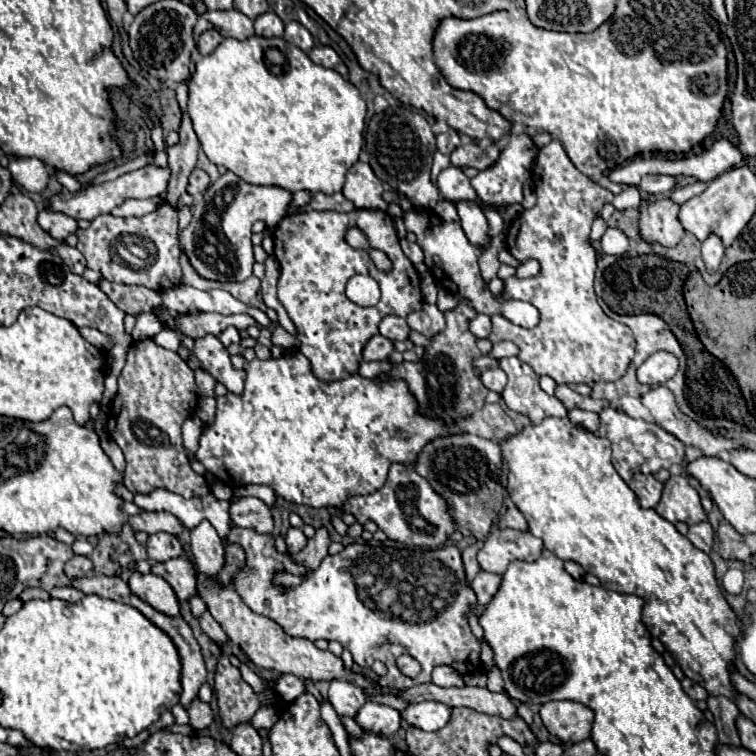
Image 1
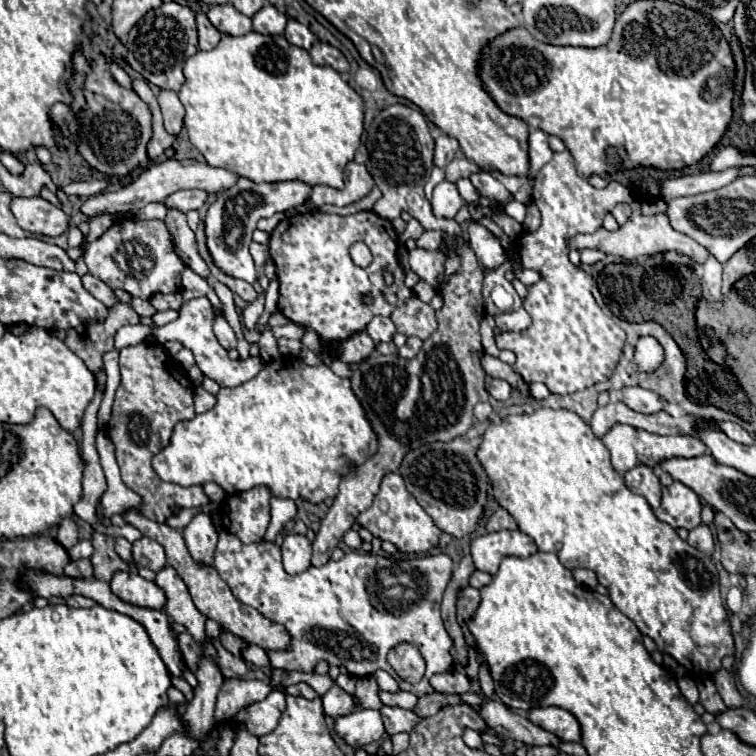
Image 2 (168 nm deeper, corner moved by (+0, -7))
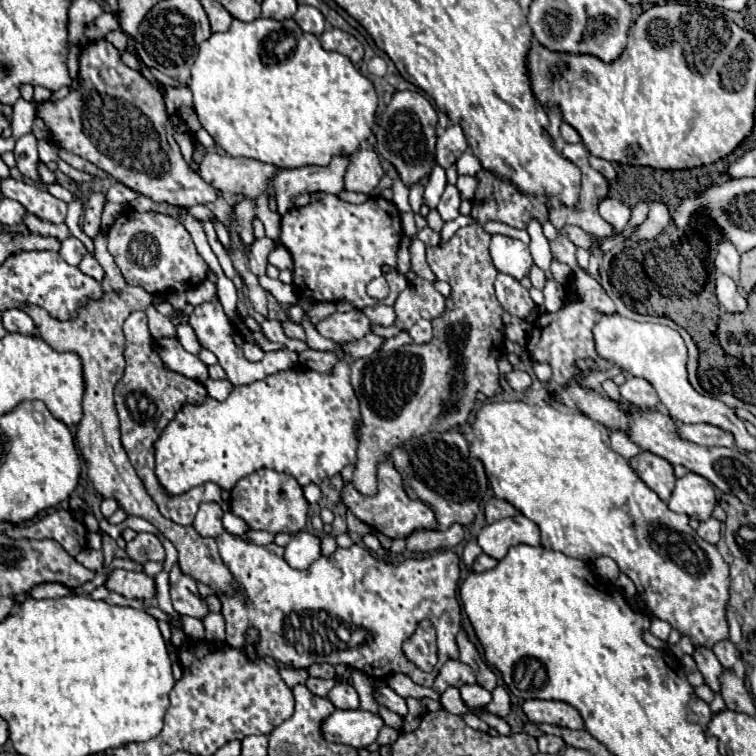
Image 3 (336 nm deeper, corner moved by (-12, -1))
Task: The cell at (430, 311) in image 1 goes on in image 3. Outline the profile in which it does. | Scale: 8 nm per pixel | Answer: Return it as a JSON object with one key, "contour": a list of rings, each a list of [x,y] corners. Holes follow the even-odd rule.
{"contour":[[[416,277],[406,285],[394,303],[398,329],[410,329],[418,319],[434,319],[444,313],[444,295],[422,277]]]}

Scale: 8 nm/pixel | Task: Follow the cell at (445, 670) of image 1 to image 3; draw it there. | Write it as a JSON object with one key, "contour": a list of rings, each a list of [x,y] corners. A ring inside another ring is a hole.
{"contour":[[[446,661],[434,681],[434,691],[444,693],[448,687],[462,687],[462,685],[470,685],[476,683],[474,671],[462,663],[462,661]]]}

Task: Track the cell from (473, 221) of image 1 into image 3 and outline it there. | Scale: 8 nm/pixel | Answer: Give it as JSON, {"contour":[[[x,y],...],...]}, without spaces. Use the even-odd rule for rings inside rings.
{"contour":[[[492,235],[490,255],[500,273],[512,275],[518,281],[528,277],[530,267],[534,265],[530,249],[522,241],[506,235]]]}

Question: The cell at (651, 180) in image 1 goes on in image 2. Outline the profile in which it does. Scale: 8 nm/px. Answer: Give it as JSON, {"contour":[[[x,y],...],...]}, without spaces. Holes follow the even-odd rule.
{"contour":[[[726,169],[724,173],[698,173],[698,175],[684,175],[684,177],[674,177],[666,179],[660,185],[660,197],[664,201],[684,197],[684,195],[696,195],[696,193],[708,193],[714,189],[720,189],[734,181],[738,177],[740,169]]]}

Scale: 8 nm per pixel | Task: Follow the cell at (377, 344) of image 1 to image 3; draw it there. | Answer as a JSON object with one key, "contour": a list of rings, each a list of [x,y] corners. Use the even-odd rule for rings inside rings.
{"contour":[[[356,309],[346,313],[336,311],[330,317],[322,319],[316,325],[316,329],[326,339],[332,339],[336,343],[346,343],[362,339],[366,333],[370,333],[370,319]]]}

